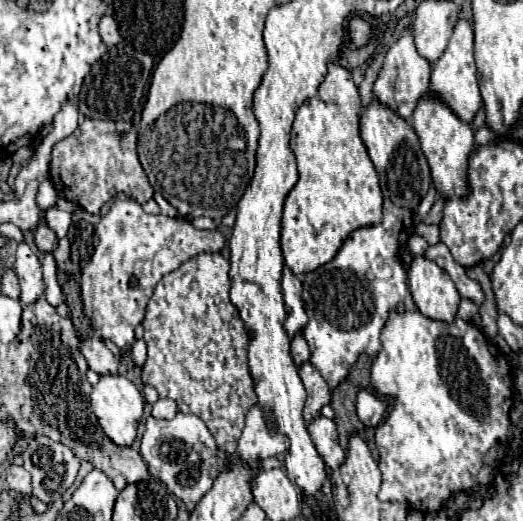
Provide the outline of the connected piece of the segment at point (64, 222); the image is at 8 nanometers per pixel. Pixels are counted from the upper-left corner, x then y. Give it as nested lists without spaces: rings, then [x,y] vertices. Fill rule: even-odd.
[[[58,208],[46,210],[46,212],[44,212],[44,220],[46,220],[46,224],[56,232],[58,238],[64,238],[66,232],[68,232],[68,228],[70,228],[70,224],[72,224],[72,216],[70,216],[68,212],[58,210]]]

